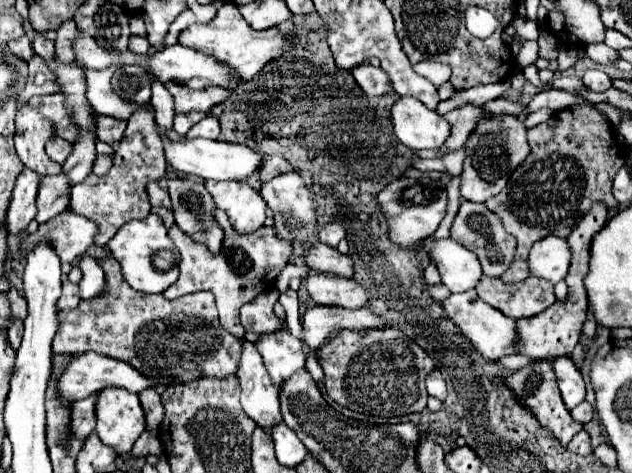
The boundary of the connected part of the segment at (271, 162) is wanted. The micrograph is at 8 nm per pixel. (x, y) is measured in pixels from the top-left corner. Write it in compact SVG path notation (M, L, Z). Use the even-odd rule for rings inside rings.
M273 155L273 157L267 157L263 167L263 171L259 171L259 181L265 183L265 181L271 181L273 177L277 177L279 173L287 173L287 171L295 171L293 165L283 157L283 155Z

